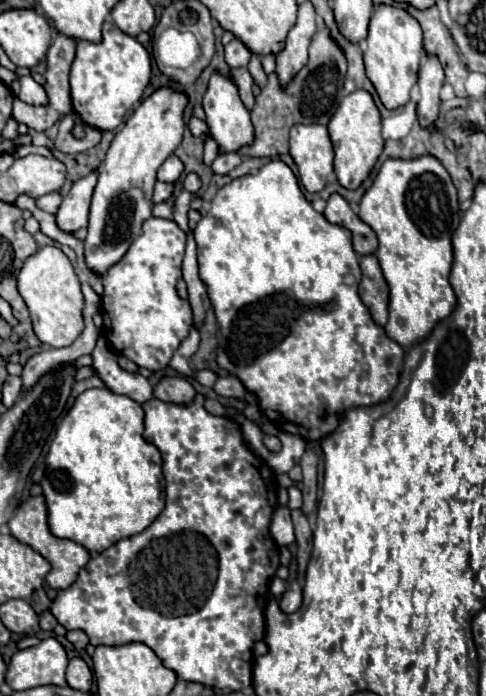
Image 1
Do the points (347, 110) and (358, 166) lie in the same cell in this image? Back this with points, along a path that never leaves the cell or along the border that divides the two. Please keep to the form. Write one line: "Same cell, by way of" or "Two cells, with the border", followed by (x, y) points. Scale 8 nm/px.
Same cell, by way of (352, 124), (347, 142), (355, 150)

